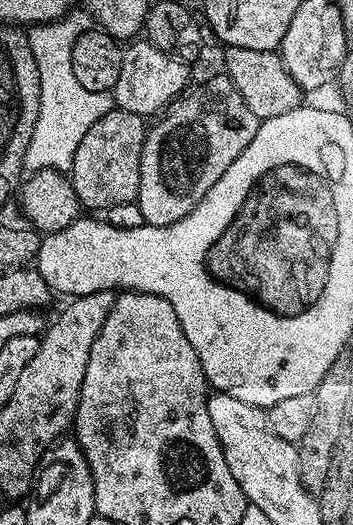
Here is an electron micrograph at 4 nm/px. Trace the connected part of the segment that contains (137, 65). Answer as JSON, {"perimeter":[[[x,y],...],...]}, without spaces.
{"perimeter":[[[134,40],[122,52],[120,77],[112,91],[114,104],[124,112],[158,116],[187,89],[189,82],[190,67],[183,59],[172,57],[168,52],[153,46],[149,40]]]}

